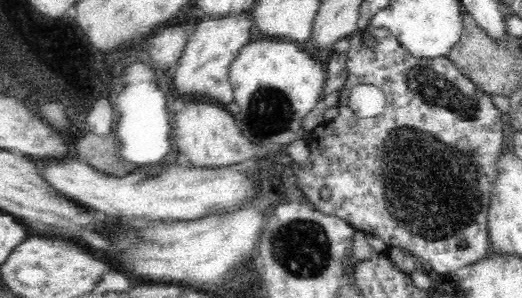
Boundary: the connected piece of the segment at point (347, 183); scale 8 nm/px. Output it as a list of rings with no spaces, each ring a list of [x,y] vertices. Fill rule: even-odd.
[[[357,28],[354,34],[349,36],[350,49],[346,53],[346,71],[348,71],[348,78],[344,88],[339,91],[340,101],[337,104],[339,114],[331,121],[324,121],[317,128],[314,128],[308,133],[305,142],[310,151],[310,164],[312,168],[302,168],[296,161],[290,162],[290,174],[296,177],[296,184],[302,192],[302,196],[308,197],[308,202],[314,207],[316,211],[322,214],[335,215],[340,219],[350,223],[357,231],[368,232],[379,236],[382,242],[385,242],[389,248],[402,248],[414,256],[424,260],[436,274],[451,275],[452,272],[476,262],[480,258],[487,256],[488,249],[491,248],[490,238],[487,229],[487,212],[489,210],[491,190],[493,182],[497,173],[497,162],[501,156],[500,150],[504,146],[504,124],[502,123],[502,113],[494,107],[491,97],[482,91],[476,84],[472,83],[470,79],[462,75],[462,72],[455,66],[455,64],[446,56],[438,56],[438,58],[416,58],[409,54],[409,52],[396,40],[396,37],[389,32],[388,29],[369,28],[366,31],[372,34],[374,38],[374,48],[366,46],[362,42],[363,29]],[[360,84],[370,84],[378,87],[385,95],[386,107],[382,114],[372,116],[370,118],[358,118],[356,114],[349,108],[349,98],[351,96],[354,86]],[[326,186],[330,188],[331,196],[328,200],[322,200],[319,195],[320,189]]]

